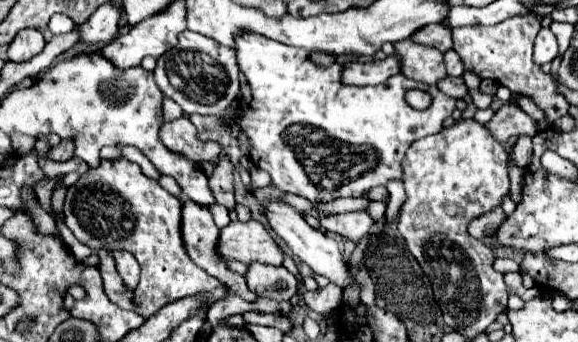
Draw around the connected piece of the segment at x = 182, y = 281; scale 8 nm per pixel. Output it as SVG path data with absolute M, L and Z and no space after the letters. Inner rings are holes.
M103 159L99 167L89 169L79 177L75 185L67 189L65 195L65 207L63 207L65 223L73 231L73 235L93 251L97 249L109 249L109 251L129 251L141 265L143 283L135 289L135 303L137 313L145 319L149 319L153 313L157 313L163 305L197 295L197 293L211 293L211 301L225 297L225 285L221 285L219 279L205 273L201 267L193 265L193 261L185 255L185 247L181 241L181 201L167 193L155 179L149 179L143 175L141 167L127 161L127 159L115 159L107 161Z

